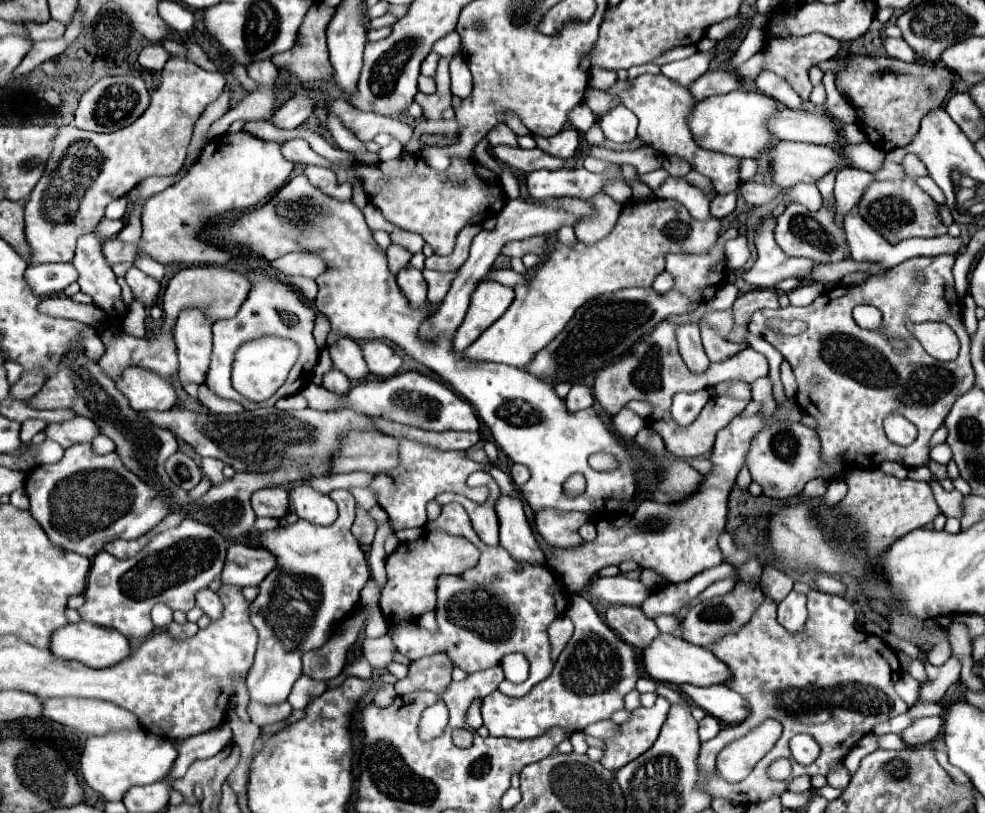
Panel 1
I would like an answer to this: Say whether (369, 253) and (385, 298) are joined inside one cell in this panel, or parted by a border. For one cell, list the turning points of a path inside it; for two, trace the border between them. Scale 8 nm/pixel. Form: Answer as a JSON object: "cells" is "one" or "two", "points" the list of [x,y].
{"cells":"one","points":[[378,277]]}

